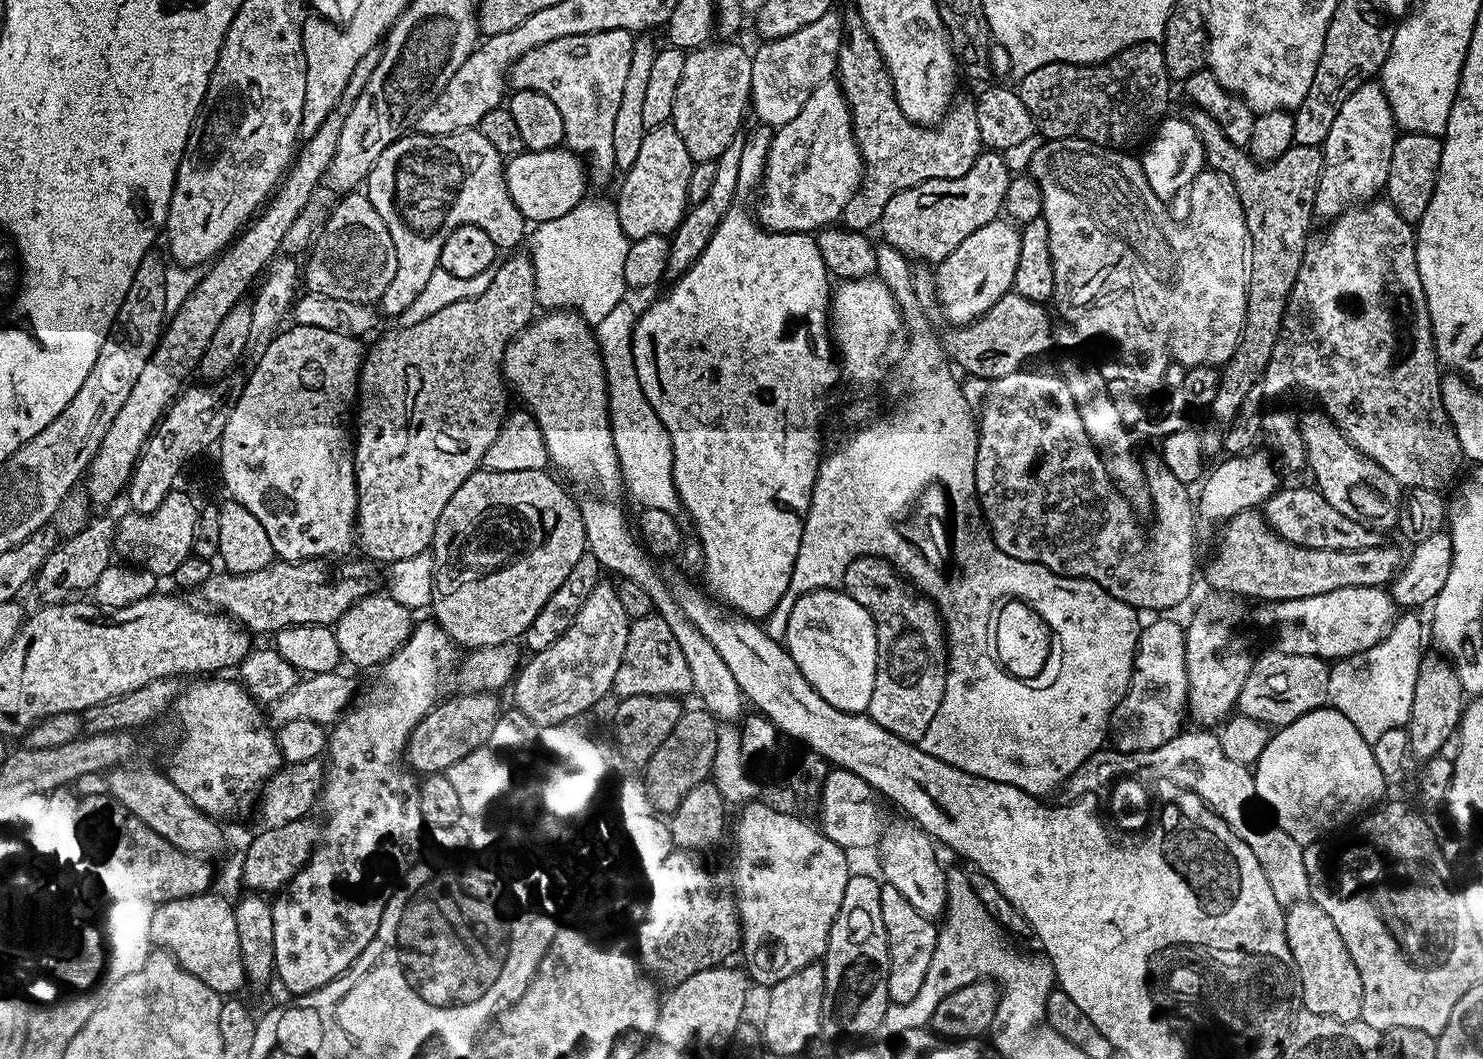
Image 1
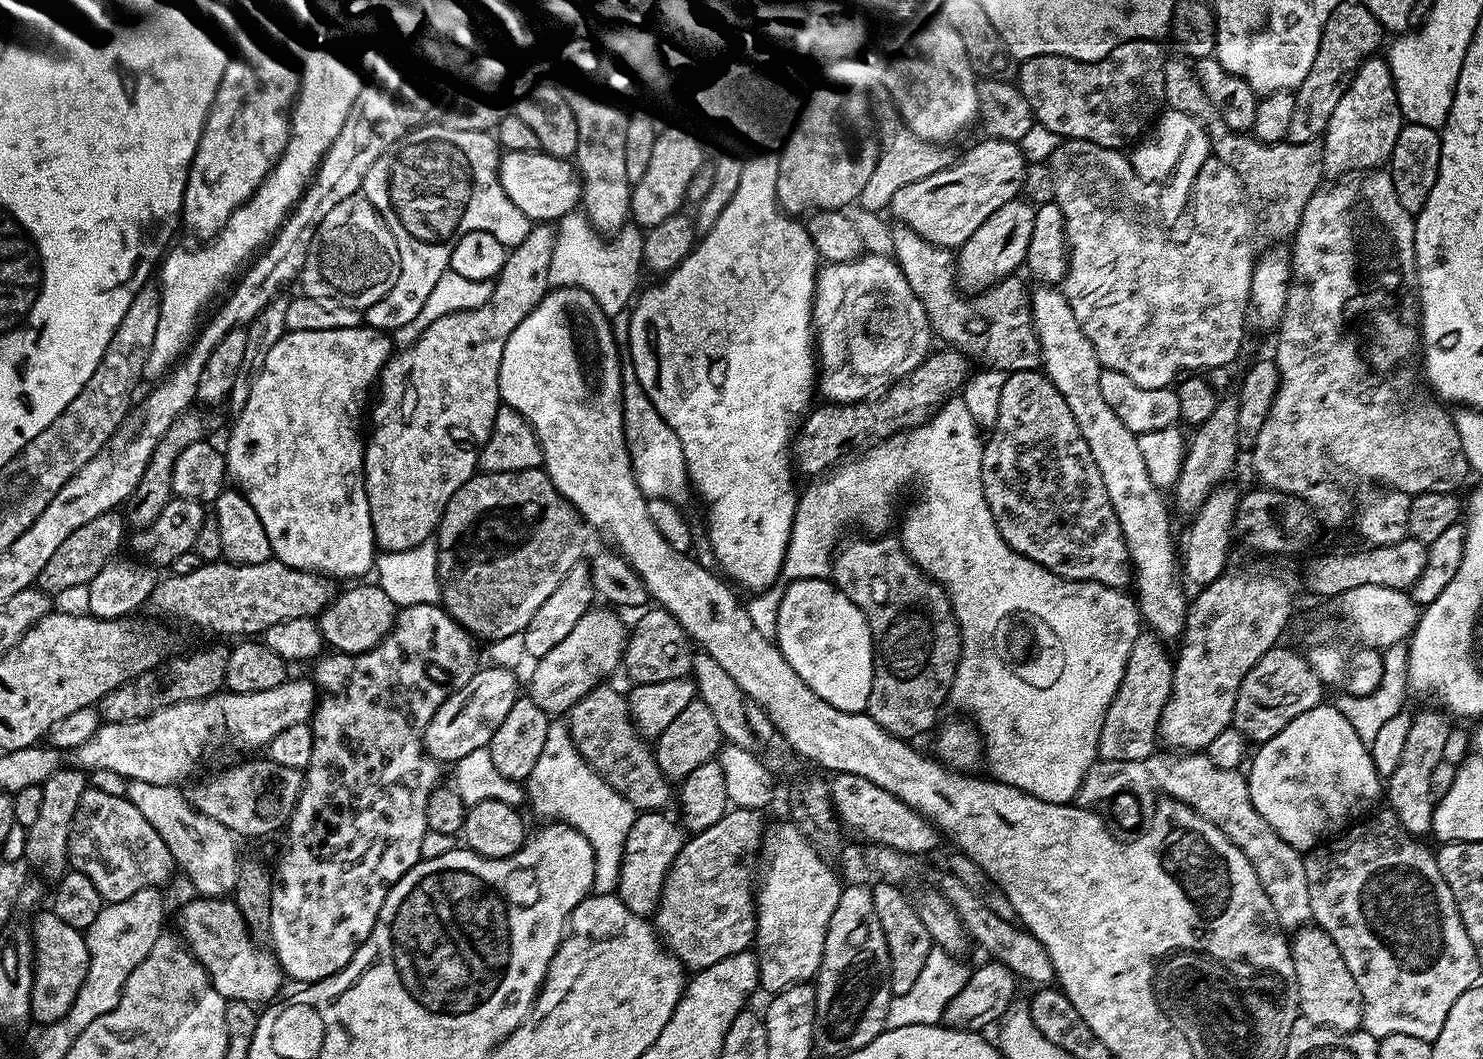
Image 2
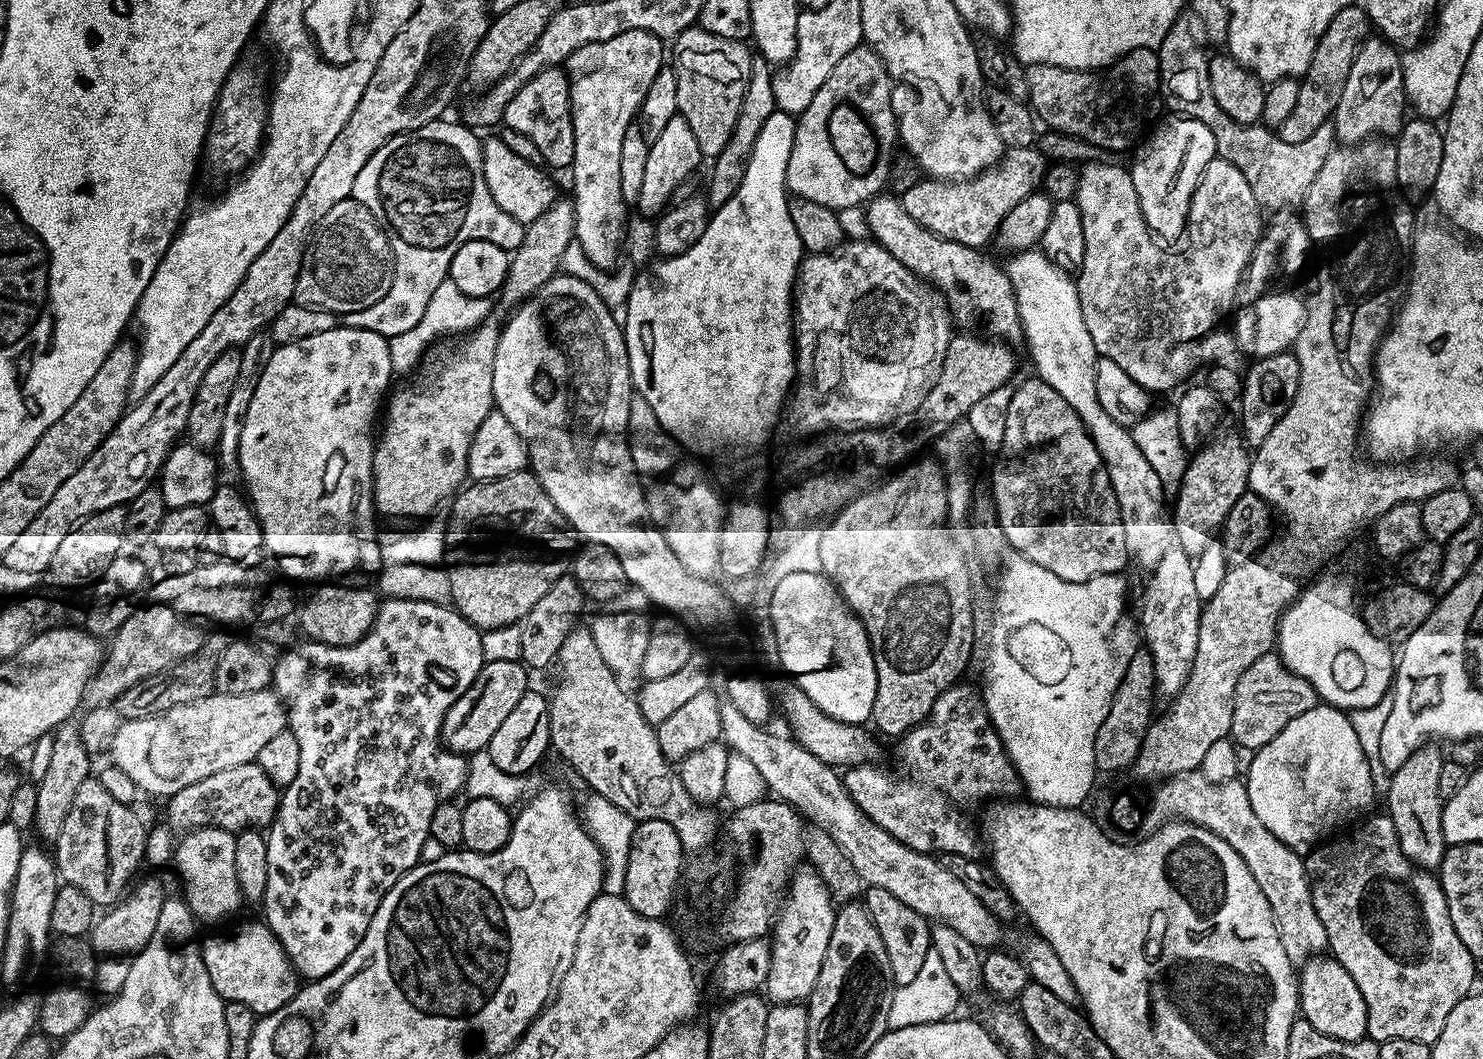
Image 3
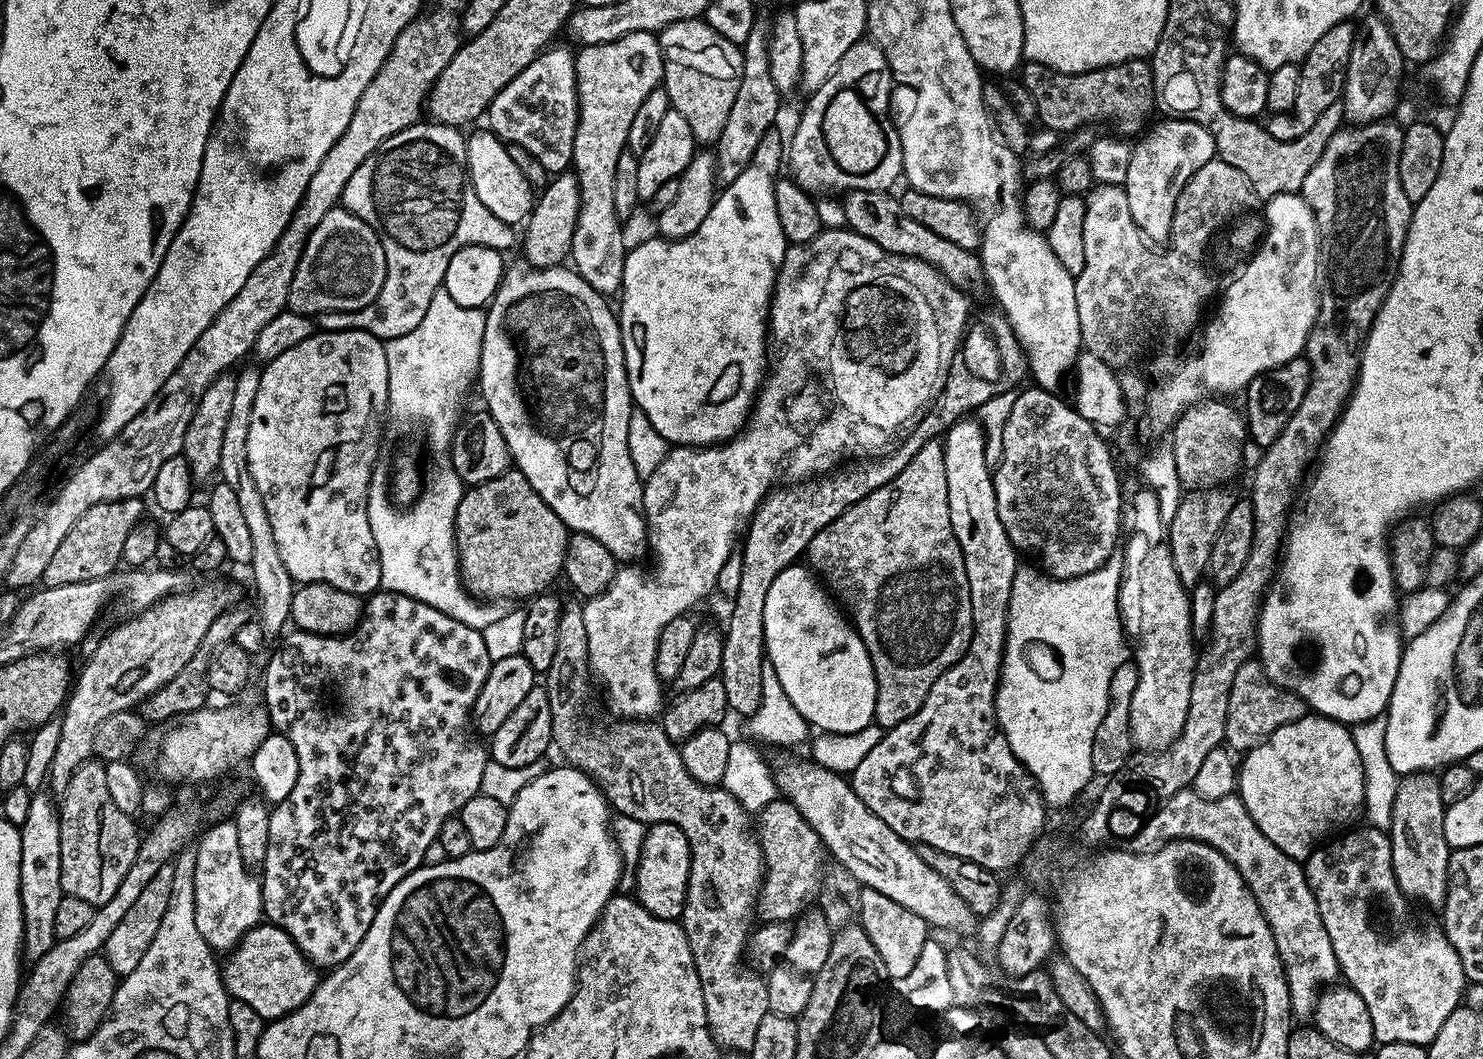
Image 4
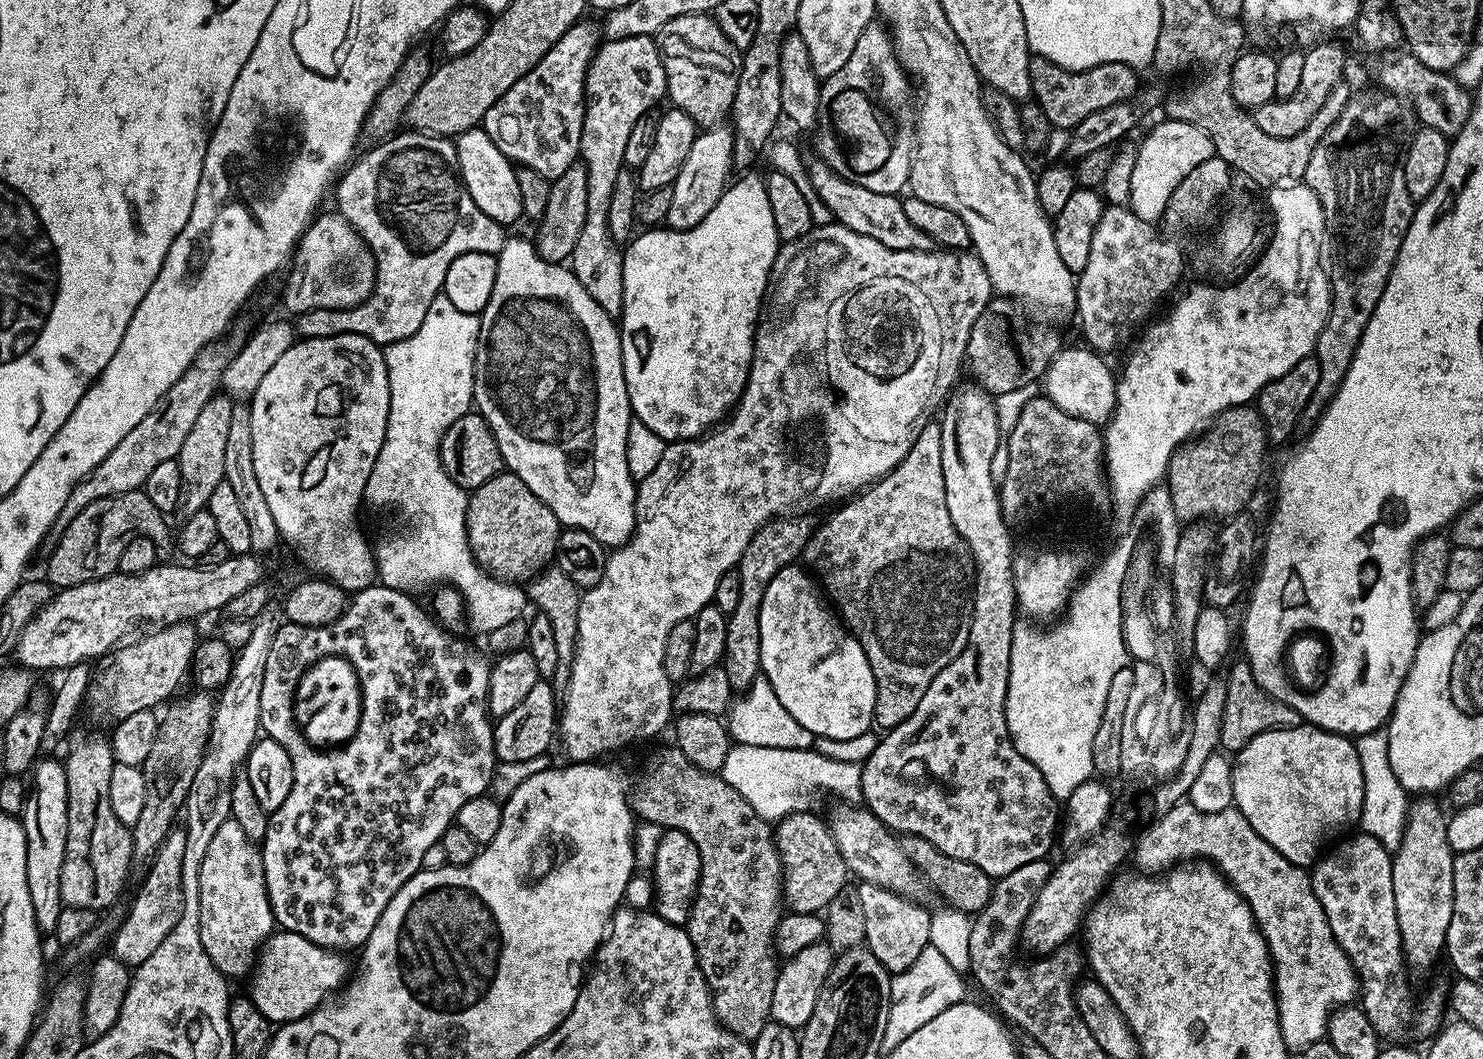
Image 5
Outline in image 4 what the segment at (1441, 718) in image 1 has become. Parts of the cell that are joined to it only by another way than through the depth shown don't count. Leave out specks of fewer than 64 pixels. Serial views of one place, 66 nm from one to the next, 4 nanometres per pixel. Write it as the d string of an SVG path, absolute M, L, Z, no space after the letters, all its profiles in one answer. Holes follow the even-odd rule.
M1413 772L1400 780L1398 794L1394 796L1394 814L1390 829L1390 867L1405 897L1421 900L1430 907L1439 909L1448 893L1448 858L1450 849L1444 829L1444 809L1439 775L1432 772Z

